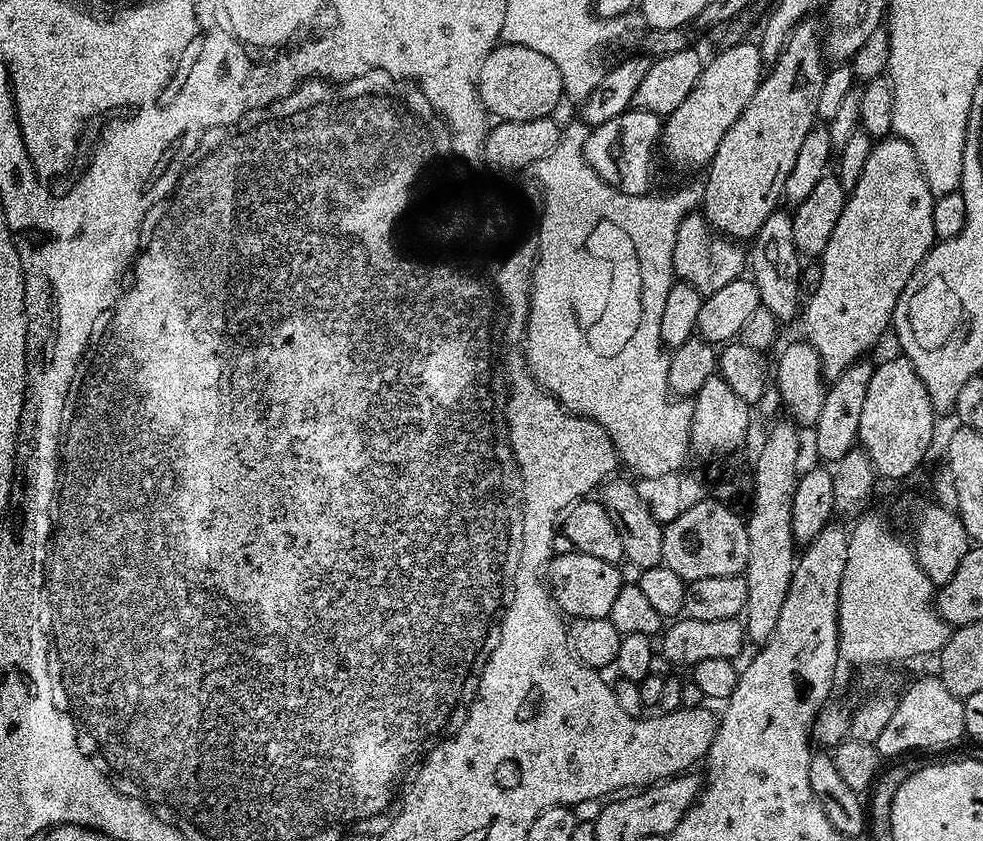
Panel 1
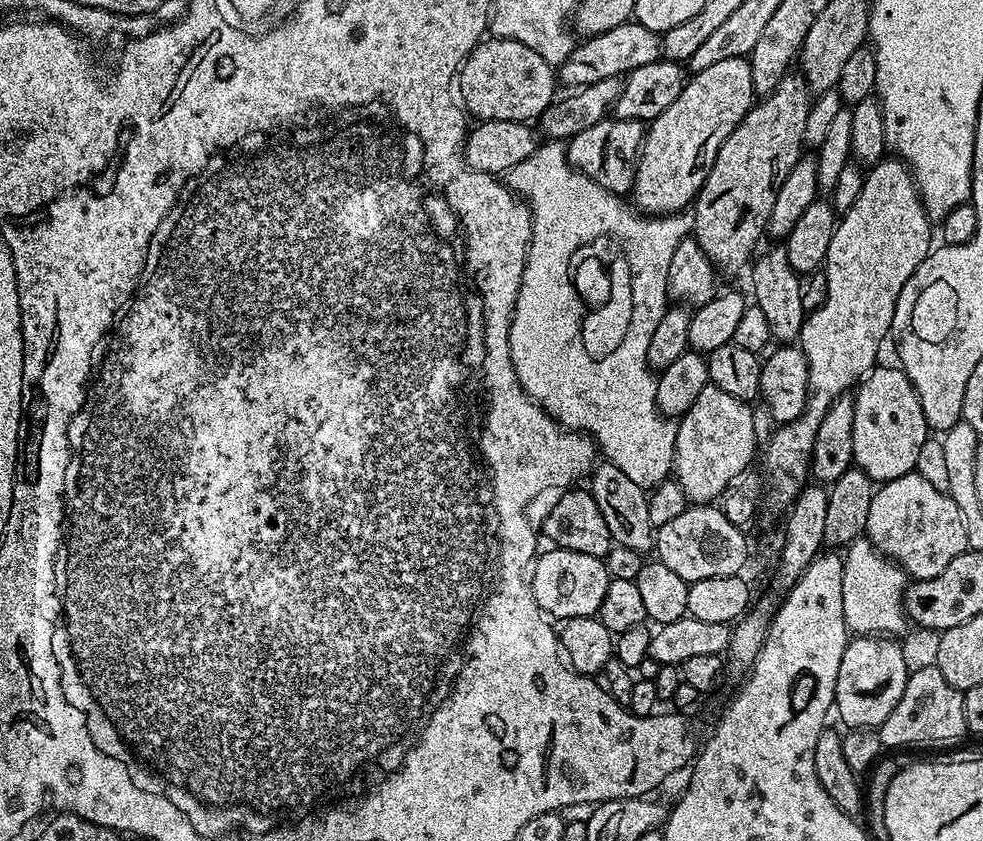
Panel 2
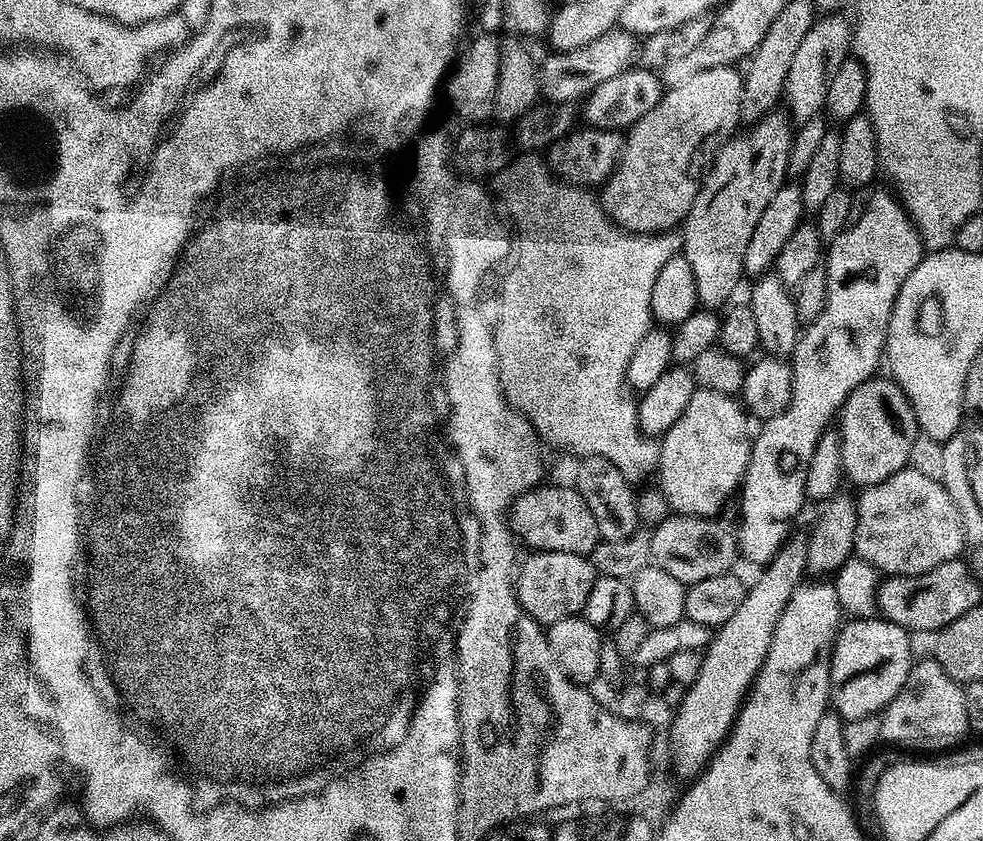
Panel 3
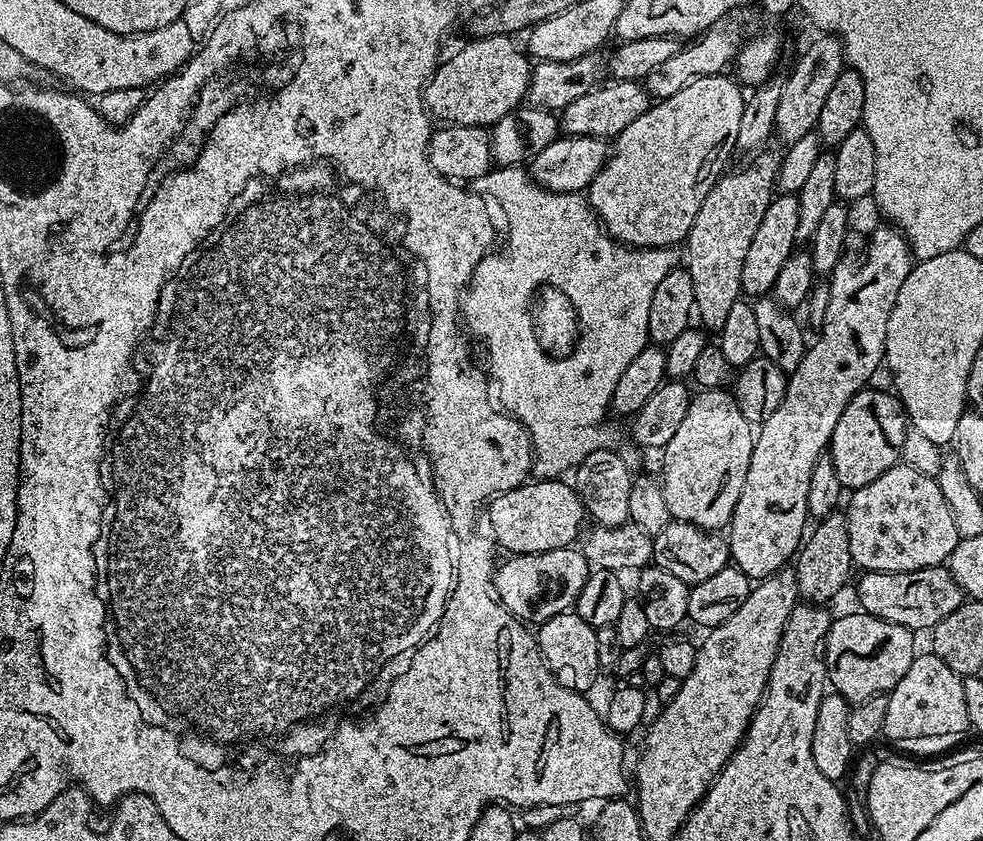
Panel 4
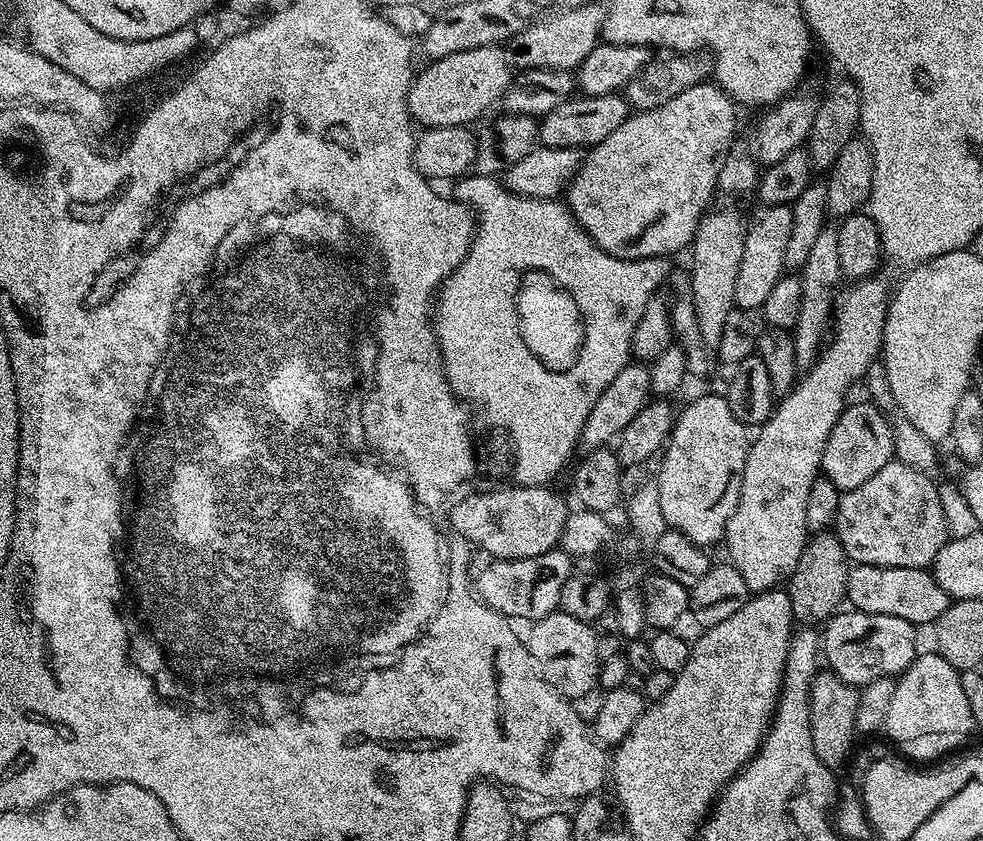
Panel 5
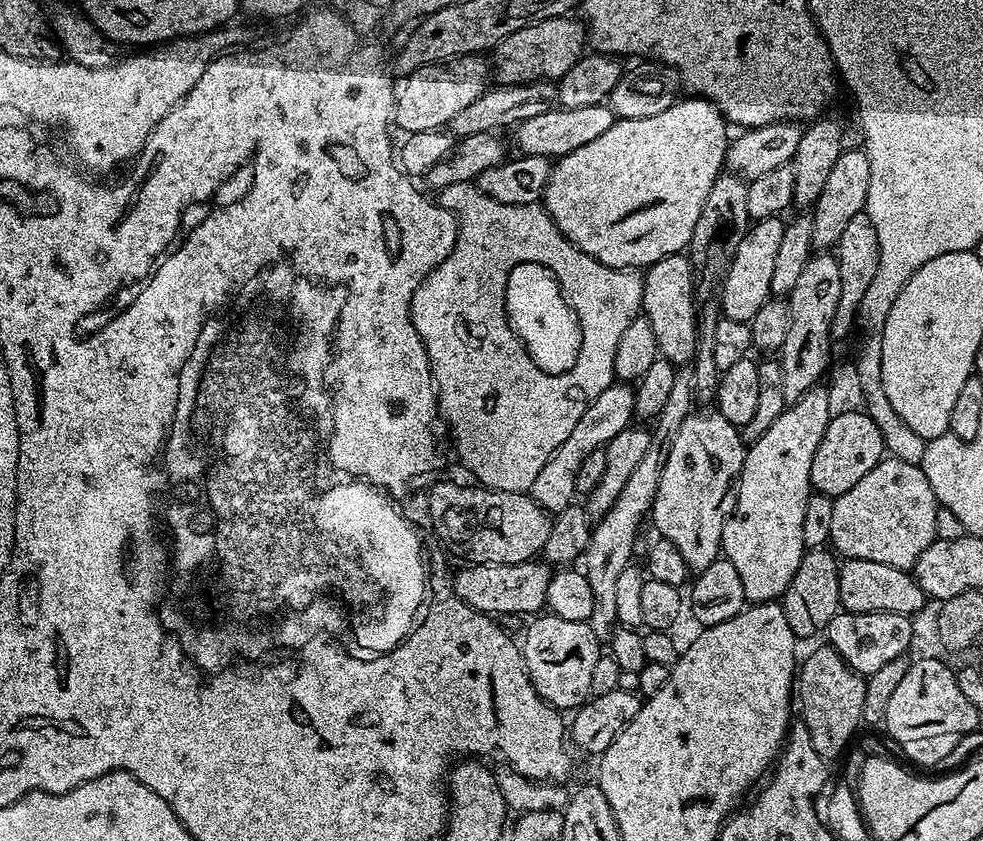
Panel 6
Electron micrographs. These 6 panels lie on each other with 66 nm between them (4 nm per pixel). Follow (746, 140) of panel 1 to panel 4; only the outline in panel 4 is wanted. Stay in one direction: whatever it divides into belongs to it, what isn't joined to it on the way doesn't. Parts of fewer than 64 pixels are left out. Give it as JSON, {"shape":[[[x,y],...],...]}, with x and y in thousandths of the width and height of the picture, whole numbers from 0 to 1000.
{"shape":[[[781,180],[766,184],[758,200],[738,203],[718,231],[718,240],[714,240],[714,250],[710,250],[710,259],[700,275],[698,317],[706,335],[706,371],[717,391],[731,392],[743,364],[754,356],[755,312],[759,312],[759,297],[763,297],[771,264],[775,264],[789,222],[793,185]]]}

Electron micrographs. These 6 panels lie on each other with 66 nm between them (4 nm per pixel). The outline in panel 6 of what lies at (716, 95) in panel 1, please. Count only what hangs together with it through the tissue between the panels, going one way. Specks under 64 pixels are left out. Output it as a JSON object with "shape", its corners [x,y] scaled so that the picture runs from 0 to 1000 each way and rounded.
{"shape":[[[715,117],[689,118],[687,124],[682,125],[673,136],[665,136],[665,140],[641,140],[640,143],[628,143],[616,159],[609,164],[603,164],[599,171],[589,178],[583,178],[581,183],[569,187],[562,196],[562,206],[555,216],[555,226],[551,234],[551,245],[560,254],[560,259],[572,273],[572,278],[581,290],[588,293],[600,307],[612,312],[619,319],[638,319],[640,321],[657,321],[665,312],[669,312],[679,304],[695,301],[703,291],[706,269],[710,269],[710,259],[714,254],[714,245],[718,245],[718,235],[722,235],[722,221],[738,203],[737,189],[741,182],[743,170],[743,149],[737,137],[728,127]]]}

